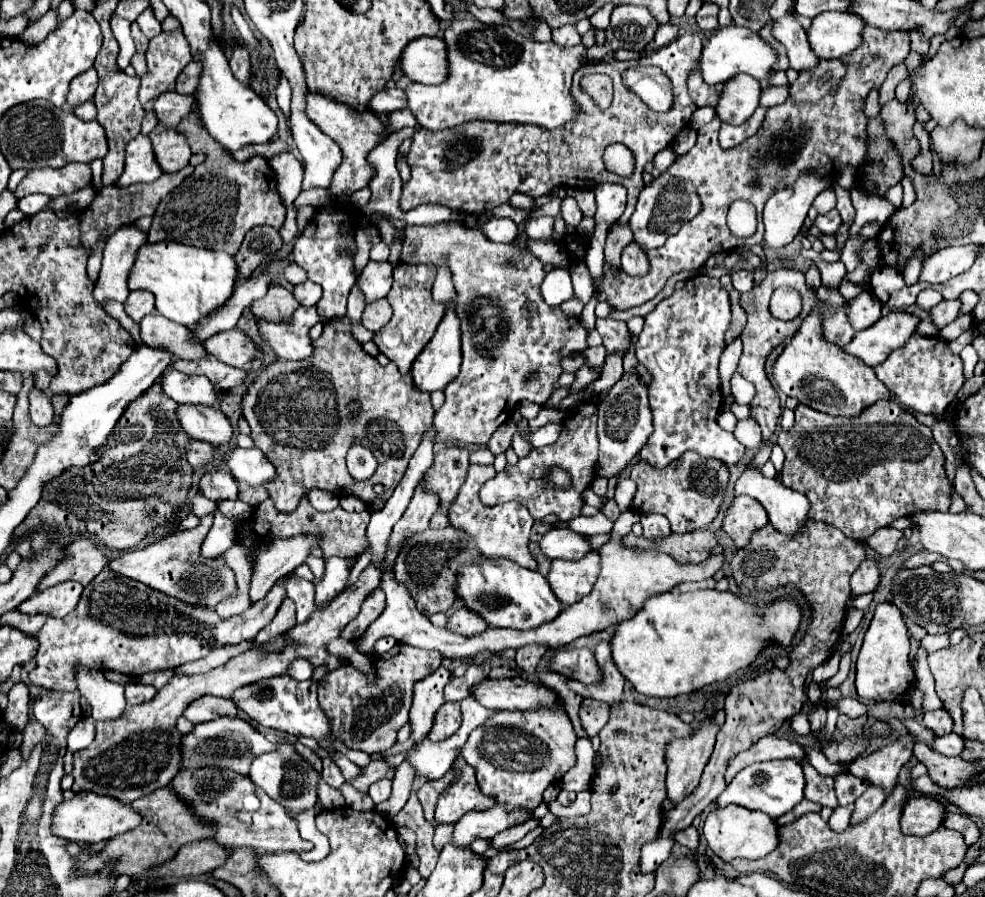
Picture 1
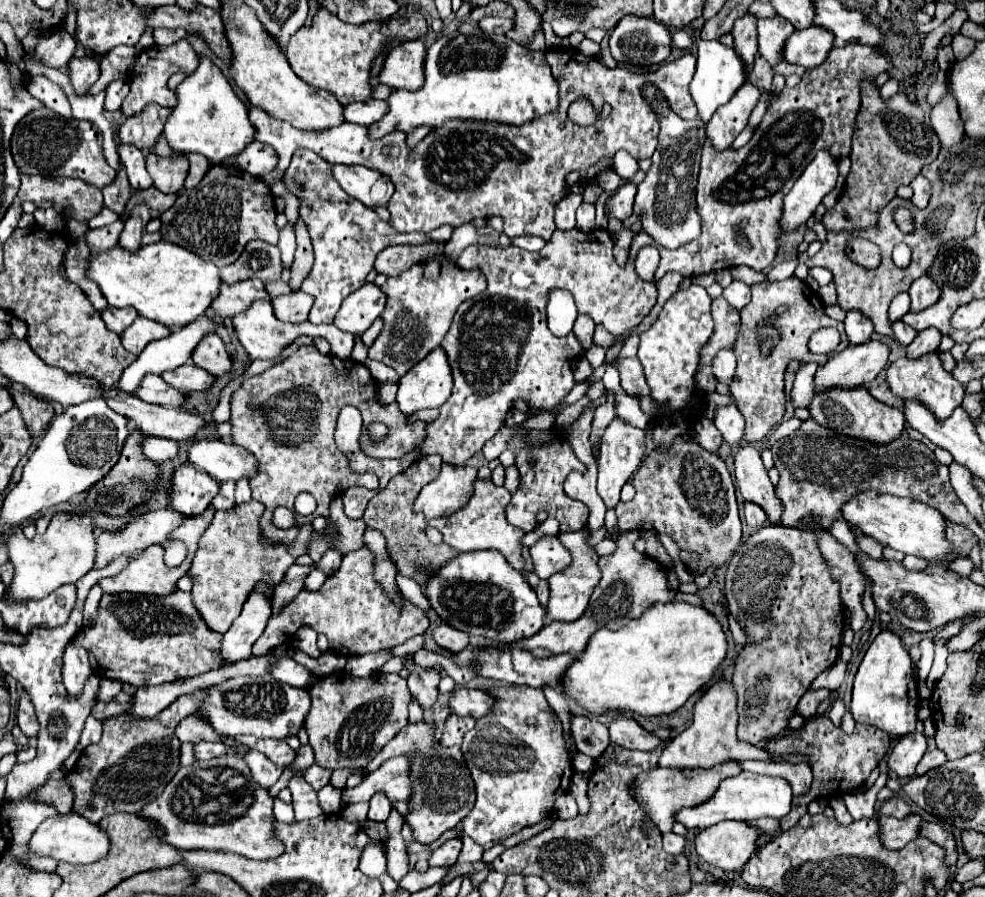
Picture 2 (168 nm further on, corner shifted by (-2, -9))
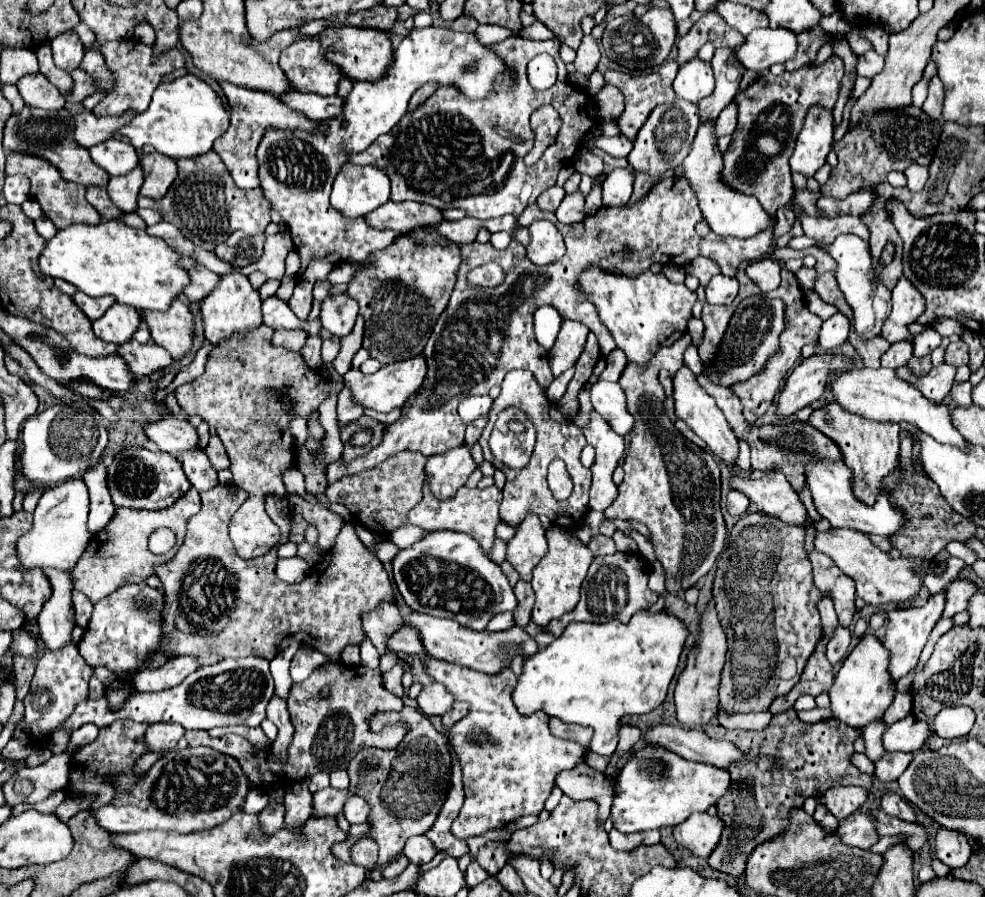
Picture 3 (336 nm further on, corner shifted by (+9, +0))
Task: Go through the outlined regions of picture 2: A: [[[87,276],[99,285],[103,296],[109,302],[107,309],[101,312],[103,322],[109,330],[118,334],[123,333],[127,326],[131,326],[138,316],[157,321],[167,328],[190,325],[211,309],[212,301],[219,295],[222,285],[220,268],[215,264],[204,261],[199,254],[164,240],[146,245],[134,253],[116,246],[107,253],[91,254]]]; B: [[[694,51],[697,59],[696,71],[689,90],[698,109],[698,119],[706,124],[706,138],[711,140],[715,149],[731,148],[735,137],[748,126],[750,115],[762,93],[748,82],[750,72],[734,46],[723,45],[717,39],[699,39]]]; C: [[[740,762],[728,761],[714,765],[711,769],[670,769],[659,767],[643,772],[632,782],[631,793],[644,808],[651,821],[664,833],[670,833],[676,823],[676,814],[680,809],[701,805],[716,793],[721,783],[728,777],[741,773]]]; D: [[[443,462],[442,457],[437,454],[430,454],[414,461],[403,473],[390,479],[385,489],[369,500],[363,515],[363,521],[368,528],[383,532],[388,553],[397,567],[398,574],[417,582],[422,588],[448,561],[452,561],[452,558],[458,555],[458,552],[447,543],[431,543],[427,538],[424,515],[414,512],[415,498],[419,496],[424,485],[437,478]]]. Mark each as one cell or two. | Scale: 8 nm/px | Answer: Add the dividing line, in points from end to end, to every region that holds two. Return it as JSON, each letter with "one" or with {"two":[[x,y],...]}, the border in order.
{"A":{"two":[[109,306],[130,306],[139,315]]},"B":{"two":[[747,82],[713,113],[707,123]]},"C":"one","D":"one"}

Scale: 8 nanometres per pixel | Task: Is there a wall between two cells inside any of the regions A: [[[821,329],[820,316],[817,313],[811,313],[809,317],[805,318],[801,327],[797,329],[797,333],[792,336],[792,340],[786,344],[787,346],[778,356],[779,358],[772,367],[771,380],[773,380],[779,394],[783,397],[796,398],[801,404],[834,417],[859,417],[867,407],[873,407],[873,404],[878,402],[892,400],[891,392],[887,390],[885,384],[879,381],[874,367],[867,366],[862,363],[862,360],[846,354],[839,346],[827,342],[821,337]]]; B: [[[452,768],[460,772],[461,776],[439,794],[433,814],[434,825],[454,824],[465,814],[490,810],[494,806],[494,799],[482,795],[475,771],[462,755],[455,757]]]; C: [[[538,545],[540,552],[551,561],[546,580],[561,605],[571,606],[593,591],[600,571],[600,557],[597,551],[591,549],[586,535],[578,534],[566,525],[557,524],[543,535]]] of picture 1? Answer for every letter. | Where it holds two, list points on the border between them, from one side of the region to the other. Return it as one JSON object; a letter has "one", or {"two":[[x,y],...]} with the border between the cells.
{"A":"one","B":"one","C":{"two":[[591,550],[577,559],[555,558],[551,561]]}}

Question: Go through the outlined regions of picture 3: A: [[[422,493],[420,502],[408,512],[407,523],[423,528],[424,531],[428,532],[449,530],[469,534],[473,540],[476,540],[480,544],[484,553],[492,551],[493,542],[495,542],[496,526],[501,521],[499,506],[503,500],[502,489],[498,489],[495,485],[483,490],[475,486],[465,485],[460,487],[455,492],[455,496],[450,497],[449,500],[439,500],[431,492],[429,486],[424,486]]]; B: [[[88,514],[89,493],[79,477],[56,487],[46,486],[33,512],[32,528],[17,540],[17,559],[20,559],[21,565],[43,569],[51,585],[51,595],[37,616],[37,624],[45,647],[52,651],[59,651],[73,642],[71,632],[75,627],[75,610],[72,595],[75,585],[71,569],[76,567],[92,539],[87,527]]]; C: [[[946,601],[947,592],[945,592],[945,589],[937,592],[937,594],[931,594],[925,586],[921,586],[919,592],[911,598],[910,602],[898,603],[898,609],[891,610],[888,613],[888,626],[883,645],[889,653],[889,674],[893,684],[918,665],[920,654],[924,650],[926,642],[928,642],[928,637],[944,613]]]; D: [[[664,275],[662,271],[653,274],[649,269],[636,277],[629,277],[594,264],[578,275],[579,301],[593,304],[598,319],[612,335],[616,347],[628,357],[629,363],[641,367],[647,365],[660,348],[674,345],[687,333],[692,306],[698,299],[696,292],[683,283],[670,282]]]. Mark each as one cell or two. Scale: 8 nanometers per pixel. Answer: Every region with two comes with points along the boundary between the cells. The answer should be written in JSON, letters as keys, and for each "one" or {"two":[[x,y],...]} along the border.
{"A":"one","B":{"two":[[42,568],[53,567],[70,571]]},"C":{"two":[[931,594],[922,605],[898,609]]},"D":"one"}

